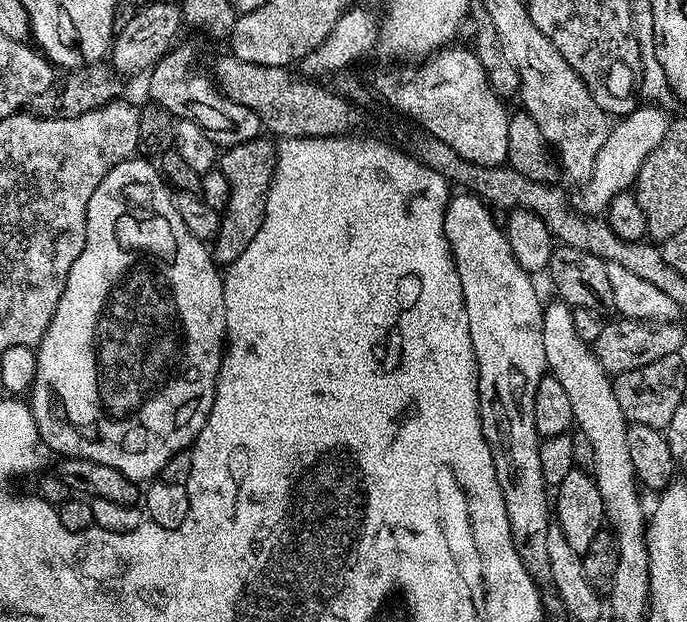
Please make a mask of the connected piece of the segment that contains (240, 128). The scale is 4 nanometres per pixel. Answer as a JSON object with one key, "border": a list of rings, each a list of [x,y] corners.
{"border":[[[173,47],[147,73],[148,92],[151,103],[160,104],[176,118],[198,122],[206,130],[210,142],[221,149],[233,148],[242,142],[250,142],[261,135],[262,127],[258,114],[231,101],[219,91],[206,75],[196,72],[196,56],[188,48]]]}

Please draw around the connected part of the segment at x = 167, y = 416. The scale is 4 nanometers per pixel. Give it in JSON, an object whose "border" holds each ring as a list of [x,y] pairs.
{"border":[[[139,158],[124,160],[118,166],[114,166],[114,170],[110,170],[110,174],[106,174],[106,178],[98,182],[98,190],[94,190],[90,198],[86,218],[86,246],[82,246],[78,262],[70,266],[66,290],[62,290],[58,310],[54,310],[54,318],[50,326],[46,326],[46,334],[36,348],[36,377],[30,389],[30,403],[38,434],[44,439],[45,449],[52,451],[53,448],[54,451],[60,452],[61,457],[90,458],[102,466],[114,466],[114,470],[137,482],[155,481],[166,462],[191,445],[210,414],[216,393],[216,379],[220,373],[220,362],[224,358],[226,347],[225,330],[226,298],[221,269],[209,245],[194,238],[186,222],[182,222],[173,193],[159,167],[153,161],[151,164],[150,161]]]}

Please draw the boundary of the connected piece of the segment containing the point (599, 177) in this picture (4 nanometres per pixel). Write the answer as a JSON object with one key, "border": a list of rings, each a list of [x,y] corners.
{"border":[[[648,102],[645,108],[644,105],[638,106],[629,116],[617,119],[609,127],[606,142],[602,142],[602,150],[598,150],[598,158],[594,158],[594,170],[579,185],[580,193],[574,196],[575,211],[603,213],[618,193],[629,191],[635,185],[642,162],[654,150],[654,146],[662,142],[670,123],[670,116],[652,104],[655,103]]]}

